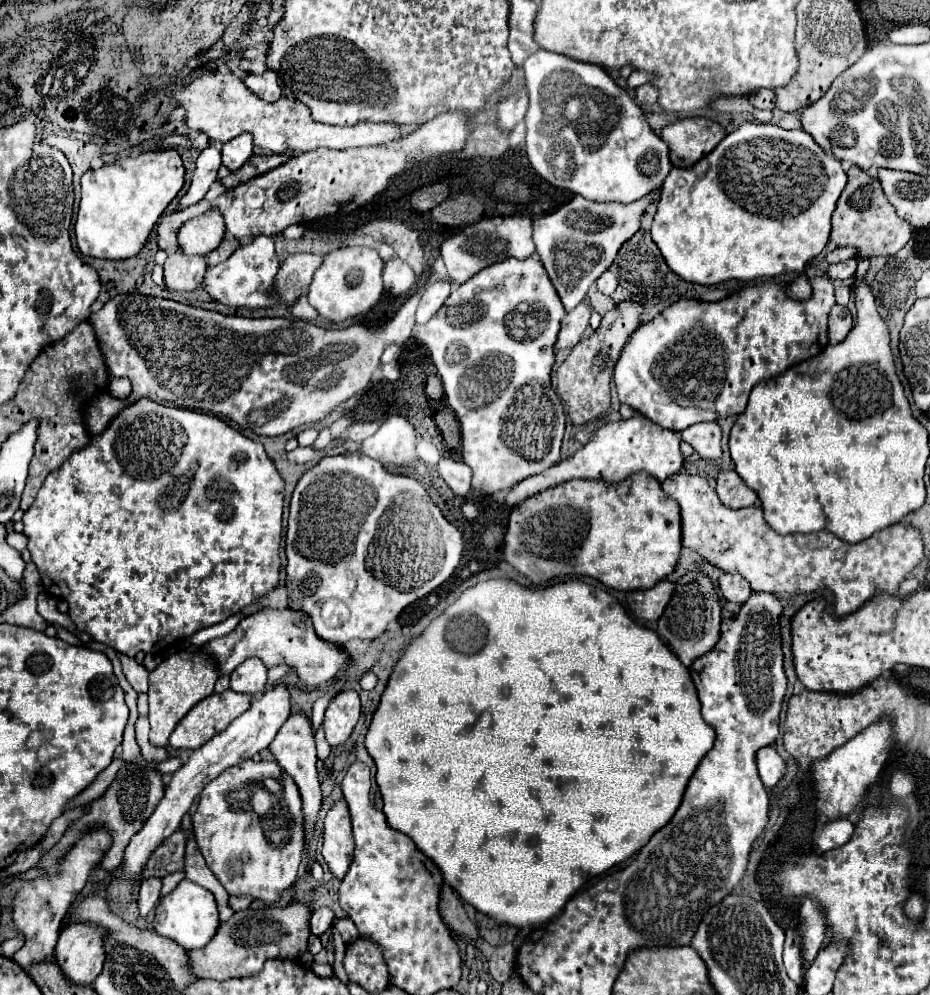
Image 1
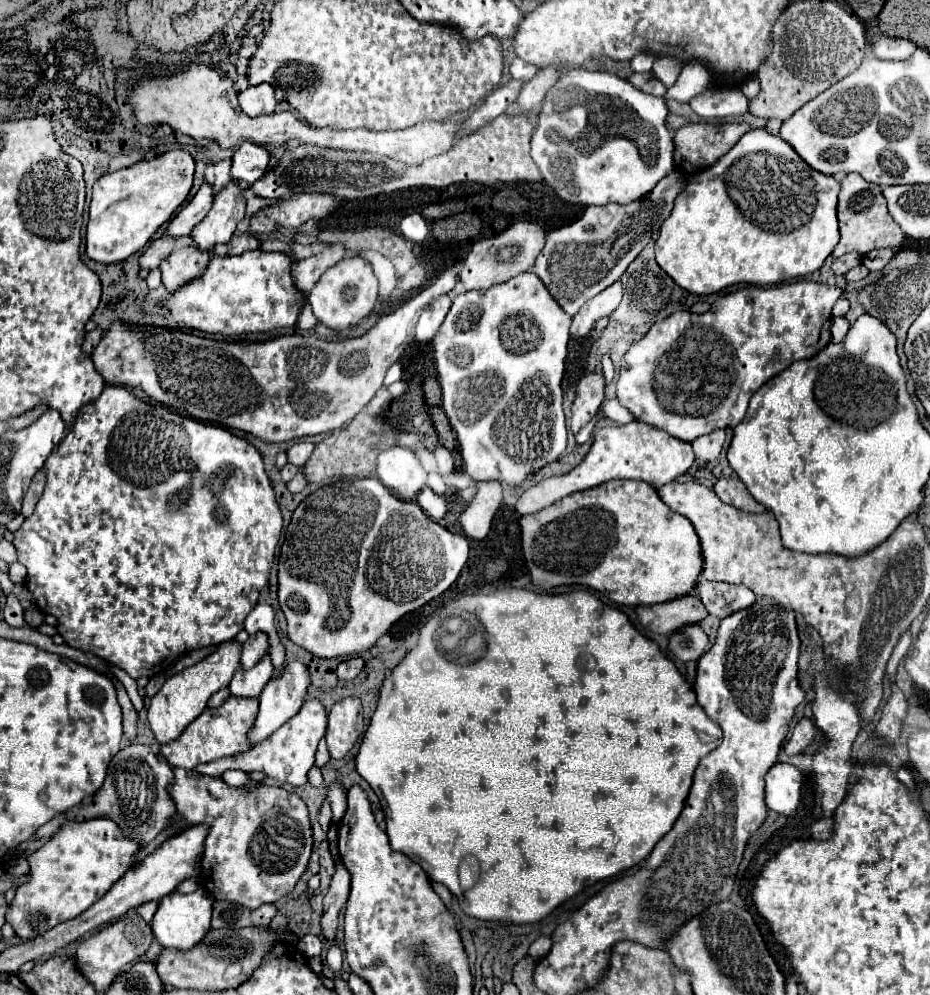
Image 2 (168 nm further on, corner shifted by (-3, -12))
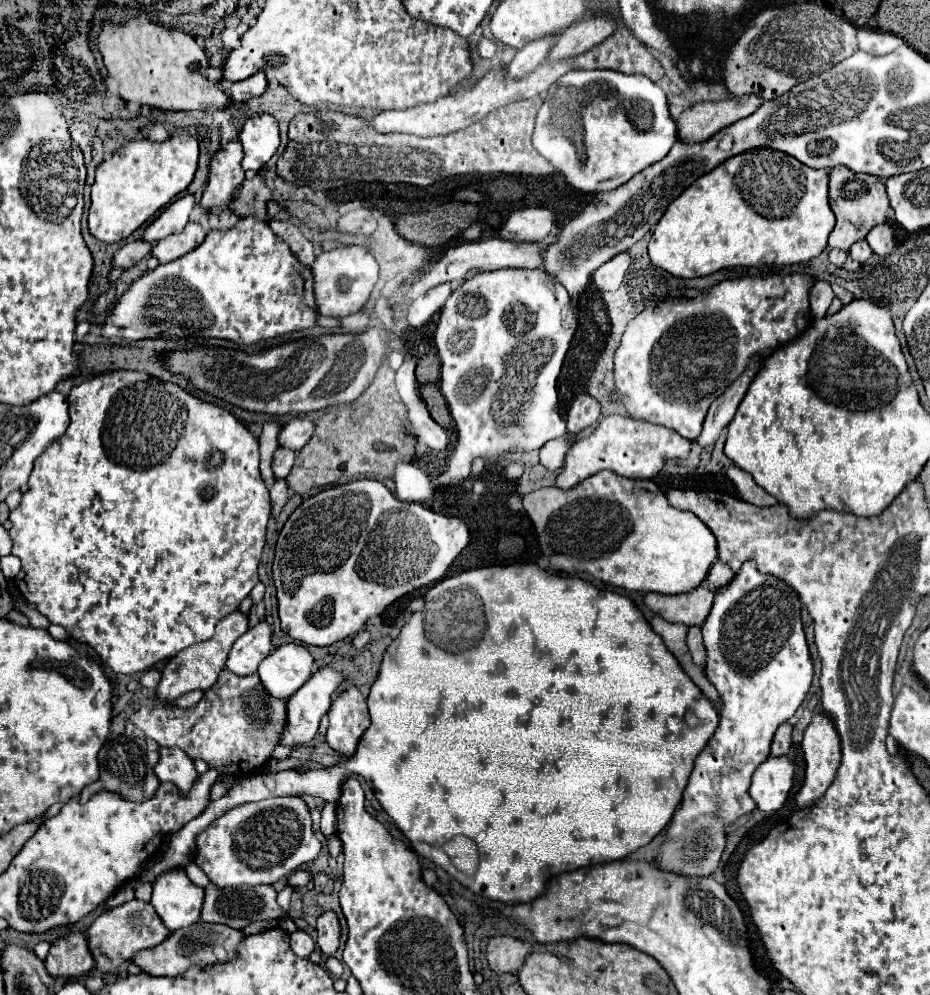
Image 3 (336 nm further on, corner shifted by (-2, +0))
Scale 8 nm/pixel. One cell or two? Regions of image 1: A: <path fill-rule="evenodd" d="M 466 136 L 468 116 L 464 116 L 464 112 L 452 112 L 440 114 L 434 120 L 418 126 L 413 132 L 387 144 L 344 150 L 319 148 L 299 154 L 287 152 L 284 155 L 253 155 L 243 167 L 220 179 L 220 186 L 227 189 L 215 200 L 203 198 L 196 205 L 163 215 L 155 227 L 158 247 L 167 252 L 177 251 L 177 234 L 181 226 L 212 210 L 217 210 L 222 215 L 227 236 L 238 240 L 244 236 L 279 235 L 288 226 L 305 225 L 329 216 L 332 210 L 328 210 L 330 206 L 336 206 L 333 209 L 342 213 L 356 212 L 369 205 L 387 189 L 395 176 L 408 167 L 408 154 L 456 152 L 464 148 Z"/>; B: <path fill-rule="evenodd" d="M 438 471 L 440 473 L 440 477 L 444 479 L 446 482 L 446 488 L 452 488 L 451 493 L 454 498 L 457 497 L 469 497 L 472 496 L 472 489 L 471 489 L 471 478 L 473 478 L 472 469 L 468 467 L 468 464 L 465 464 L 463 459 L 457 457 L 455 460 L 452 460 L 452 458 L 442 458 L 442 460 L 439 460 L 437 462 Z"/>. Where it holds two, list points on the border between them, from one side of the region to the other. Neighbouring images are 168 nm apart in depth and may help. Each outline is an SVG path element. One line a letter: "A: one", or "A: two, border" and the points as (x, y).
A: two, border (294, 155), (280, 165), (227, 189)
B: one

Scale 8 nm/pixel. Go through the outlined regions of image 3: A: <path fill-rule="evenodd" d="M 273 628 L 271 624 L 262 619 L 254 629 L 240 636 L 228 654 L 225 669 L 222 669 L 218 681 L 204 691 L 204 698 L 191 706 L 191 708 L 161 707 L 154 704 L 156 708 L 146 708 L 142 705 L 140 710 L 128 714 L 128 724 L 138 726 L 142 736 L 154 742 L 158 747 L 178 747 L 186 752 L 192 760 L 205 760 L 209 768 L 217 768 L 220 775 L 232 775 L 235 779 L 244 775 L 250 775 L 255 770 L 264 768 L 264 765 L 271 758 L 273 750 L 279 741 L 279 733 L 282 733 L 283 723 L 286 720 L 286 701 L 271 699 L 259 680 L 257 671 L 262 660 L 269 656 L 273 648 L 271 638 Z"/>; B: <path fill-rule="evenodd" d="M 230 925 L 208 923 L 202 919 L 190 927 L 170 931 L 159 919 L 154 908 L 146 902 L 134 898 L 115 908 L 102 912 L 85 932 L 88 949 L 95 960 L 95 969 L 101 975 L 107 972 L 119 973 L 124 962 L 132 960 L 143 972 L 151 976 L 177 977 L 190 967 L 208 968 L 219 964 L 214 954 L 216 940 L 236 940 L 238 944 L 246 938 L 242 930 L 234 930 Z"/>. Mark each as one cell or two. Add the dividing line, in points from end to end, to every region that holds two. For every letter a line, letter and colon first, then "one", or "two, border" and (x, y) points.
A: two, border (225, 669), (229, 669), (240, 676), (256, 673)
B: two, border (171, 931), (162, 941), (152, 947), (141, 949), (131, 959)

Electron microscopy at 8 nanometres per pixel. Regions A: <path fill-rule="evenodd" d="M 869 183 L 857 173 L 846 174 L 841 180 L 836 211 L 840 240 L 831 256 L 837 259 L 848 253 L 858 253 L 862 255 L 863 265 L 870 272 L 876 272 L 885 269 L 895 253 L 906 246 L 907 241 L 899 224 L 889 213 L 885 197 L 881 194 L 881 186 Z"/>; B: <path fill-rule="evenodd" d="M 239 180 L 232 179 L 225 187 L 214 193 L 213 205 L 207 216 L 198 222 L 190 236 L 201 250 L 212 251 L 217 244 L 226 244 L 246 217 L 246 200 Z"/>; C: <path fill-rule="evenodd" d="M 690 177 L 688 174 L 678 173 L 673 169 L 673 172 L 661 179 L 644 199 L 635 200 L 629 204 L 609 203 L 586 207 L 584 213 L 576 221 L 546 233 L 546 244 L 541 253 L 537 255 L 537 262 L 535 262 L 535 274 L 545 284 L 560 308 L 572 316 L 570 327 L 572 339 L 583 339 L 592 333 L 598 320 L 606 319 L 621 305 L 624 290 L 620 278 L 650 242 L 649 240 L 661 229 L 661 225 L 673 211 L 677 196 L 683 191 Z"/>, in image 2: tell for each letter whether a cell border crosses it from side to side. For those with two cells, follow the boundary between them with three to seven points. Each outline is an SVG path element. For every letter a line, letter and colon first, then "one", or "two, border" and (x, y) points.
A: two, border (896, 252), (889, 247), (882, 247), (871, 249), (862, 255)
B: one
C: two, border (619, 280), (617, 279), (593, 295), (572, 317)

